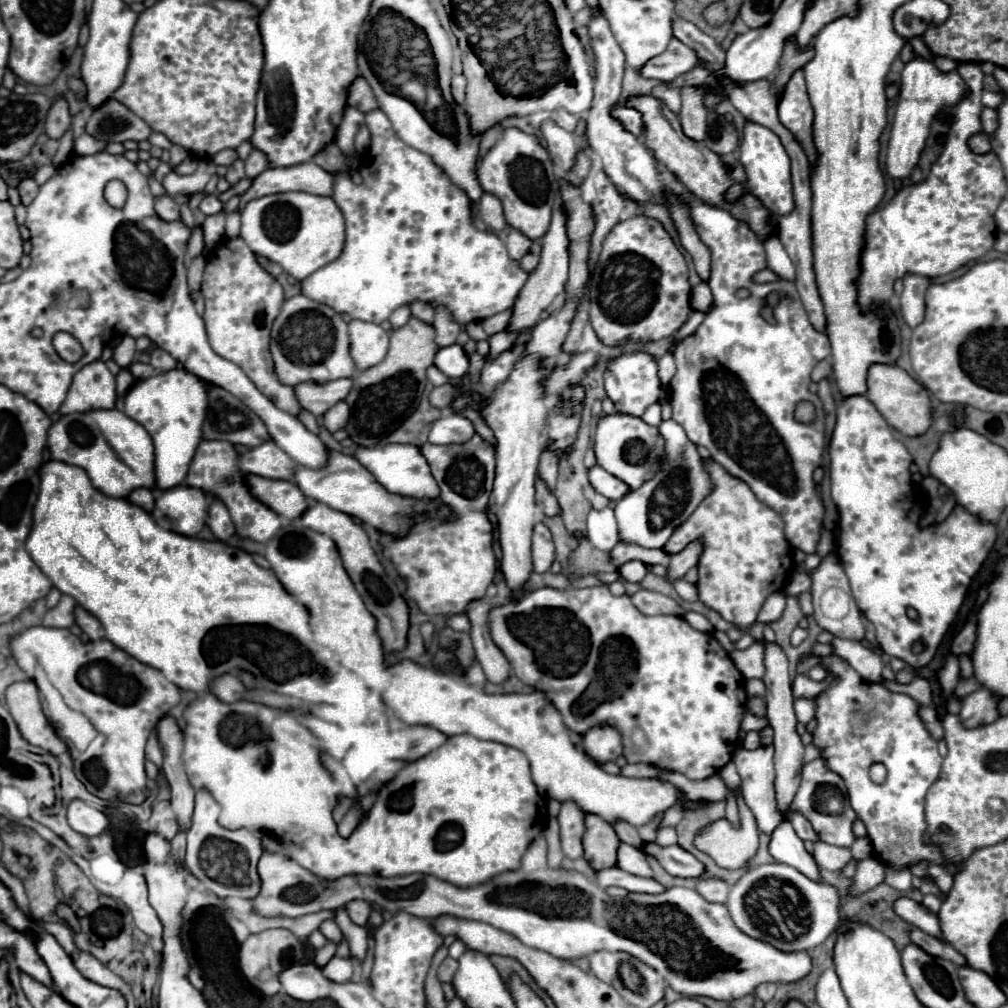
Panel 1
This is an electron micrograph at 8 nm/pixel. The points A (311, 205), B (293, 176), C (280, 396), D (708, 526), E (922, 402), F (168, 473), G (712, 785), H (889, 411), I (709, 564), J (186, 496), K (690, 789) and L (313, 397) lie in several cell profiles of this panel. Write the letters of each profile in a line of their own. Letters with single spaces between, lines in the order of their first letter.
A
B
C
D I
E H
F
G K
J
L

